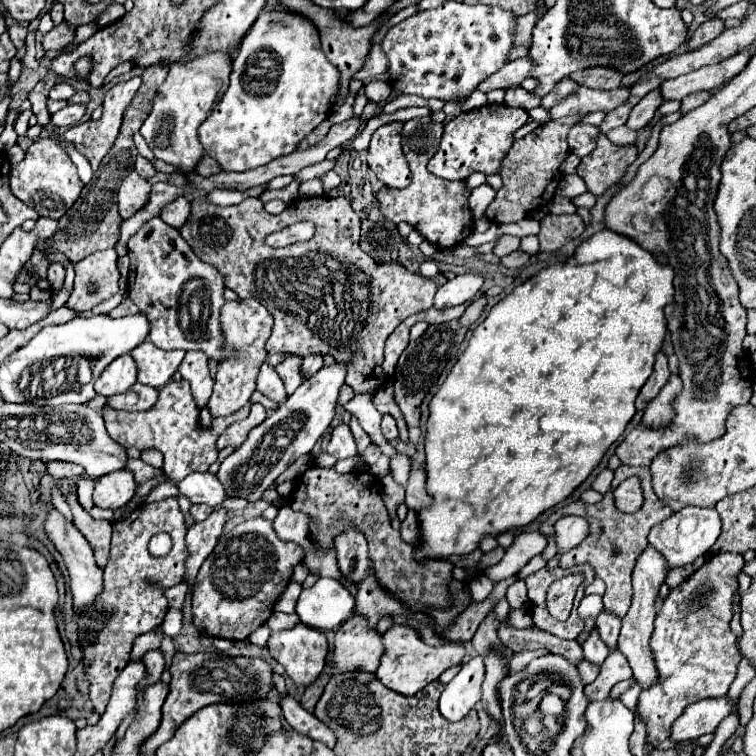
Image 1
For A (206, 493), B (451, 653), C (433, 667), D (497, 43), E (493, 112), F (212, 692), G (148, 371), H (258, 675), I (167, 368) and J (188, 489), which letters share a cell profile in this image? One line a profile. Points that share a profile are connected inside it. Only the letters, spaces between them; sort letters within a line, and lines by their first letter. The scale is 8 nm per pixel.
A J
B C
D
E
F H
G I

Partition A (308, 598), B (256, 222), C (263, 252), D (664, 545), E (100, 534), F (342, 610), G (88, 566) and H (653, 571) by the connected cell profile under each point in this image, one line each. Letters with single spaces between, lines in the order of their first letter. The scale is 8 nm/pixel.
A F
B C
D
E
G
H

